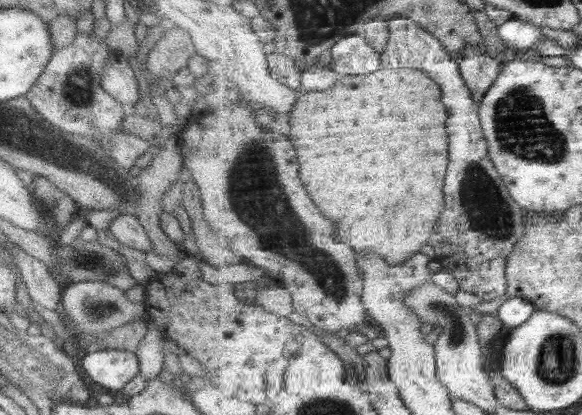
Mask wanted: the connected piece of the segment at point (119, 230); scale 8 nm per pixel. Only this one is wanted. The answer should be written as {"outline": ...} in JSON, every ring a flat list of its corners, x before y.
{"outline":[[124,212,109,224,109,231,125,246,147,253,152,241,141,222,132,213]]}

